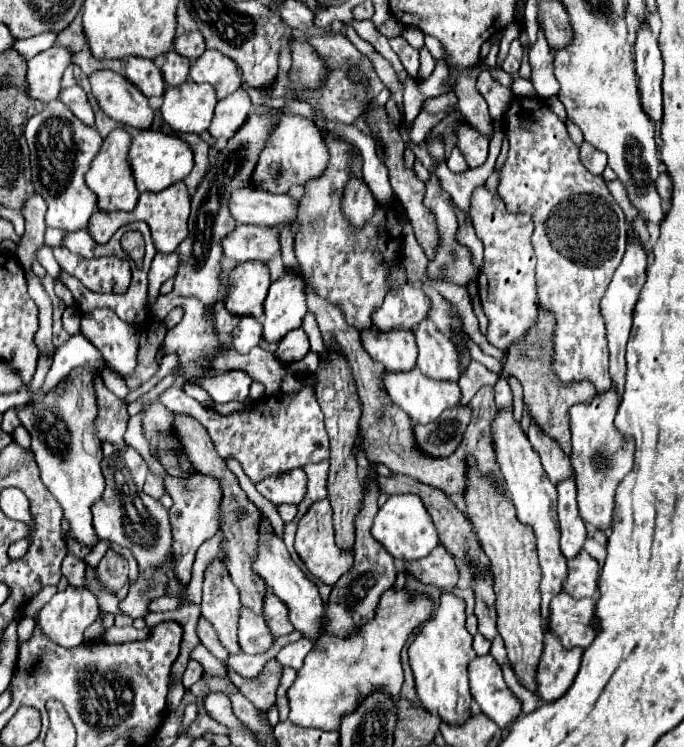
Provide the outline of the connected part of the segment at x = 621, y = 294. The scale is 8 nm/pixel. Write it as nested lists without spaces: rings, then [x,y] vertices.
[[[641,242],[637,244],[627,244],[627,252],[623,256],[621,266],[617,268],[603,300],[601,300],[601,314],[605,318],[605,328],[607,328],[607,342],[609,342],[609,374],[613,378],[615,390],[621,396],[625,392],[625,346],[629,340],[629,332],[631,332],[631,324],[633,324],[633,308],[639,300],[641,288],[645,284],[645,270],[647,270],[647,250],[641,246]]]

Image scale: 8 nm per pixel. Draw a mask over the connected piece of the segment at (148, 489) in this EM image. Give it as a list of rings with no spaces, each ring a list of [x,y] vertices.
[[[149,474],[147,476],[147,482],[145,482],[145,494],[149,494],[149,496],[153,496],[155,500],[159,500],[161,496],[163,496],[163,482],[157,478],[157,476],[153,476],[153,474]]]

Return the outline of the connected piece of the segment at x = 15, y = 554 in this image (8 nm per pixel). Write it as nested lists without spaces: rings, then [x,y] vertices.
[[[17,540],[9,546],[9,558],[11,560],[19,560],[23,558],[23,554],[27,552],[27,546],[29,546],[29,540]]]

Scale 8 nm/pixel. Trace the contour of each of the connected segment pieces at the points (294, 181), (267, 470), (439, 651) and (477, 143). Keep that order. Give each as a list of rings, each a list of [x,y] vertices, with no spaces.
[[[295,114],[283,116],[259,156],[259,164],[251,176],[251,182],[263,192],[285,194],[291,186],[299,186],[307,180],[313,180],[315,176],[321,176],[321,170],[327,168],[327,162],[329,150],[325,148],[325,136],[317,128],[317,124]]]
[[[171,386],[167,388],[163,394],[159,394],[159,400],[165,404],[165,408],[169,408],[175,414],[189,414],[193,418],[197,418],[209,432],[215,450],[219,456],[227,458],[227,456],[235,456],[245,474],[251,478],[251,482],[261,482],[269,476],[277,476],[277,474],[285,474],[293,468],[303,468],[309,462],[321,462],[329,456],[329,436],[325,432],[325,424],[323,424],[323,412],[315,400],[315,392],[311,388],[303,388],[301,392],[289,396],[289,394],[277,394],[277,396],[265,396],[261,400],[257,400],[253,404],[251,410],[247,412],[235,412],[229,416],[221,416],[217,412],[213,412],[211,408],[205,408],[203,404],[199,404],[197,400],[185,396],[185,392],[179,386]]]
[[[443,592],[439,608],[433,614],[413,644],[409,646],[409,662],[415,674],[415,688],[421,706],[427,712],[437,712],[447,724],[463,724],[471,716],[471,692],[469,692],[469,674],[467,666],[477,656],[471,648],[473,636],[465,628],[465,602],[451,592]]]
[[[465,124],[457,130],[457,146],[463,152],[469,168],[479,168],[485,164],[489,156],[489,142],[485,136],[481,136],[473,126]]]

